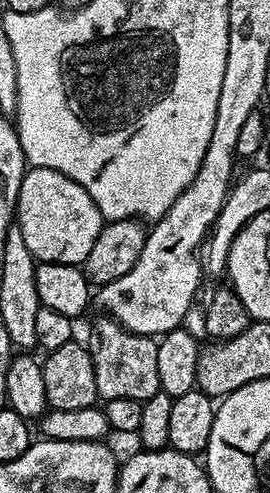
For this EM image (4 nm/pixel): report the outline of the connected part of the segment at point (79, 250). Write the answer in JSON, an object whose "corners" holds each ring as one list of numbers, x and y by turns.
{"corners":[[30,167,20,183,16,223,35,262,81,266,88,259,88,251,92,251,92,243,96,243,100,235,104,218,96,203,92,203,92,195,88,195,80,183,48,167]]}

